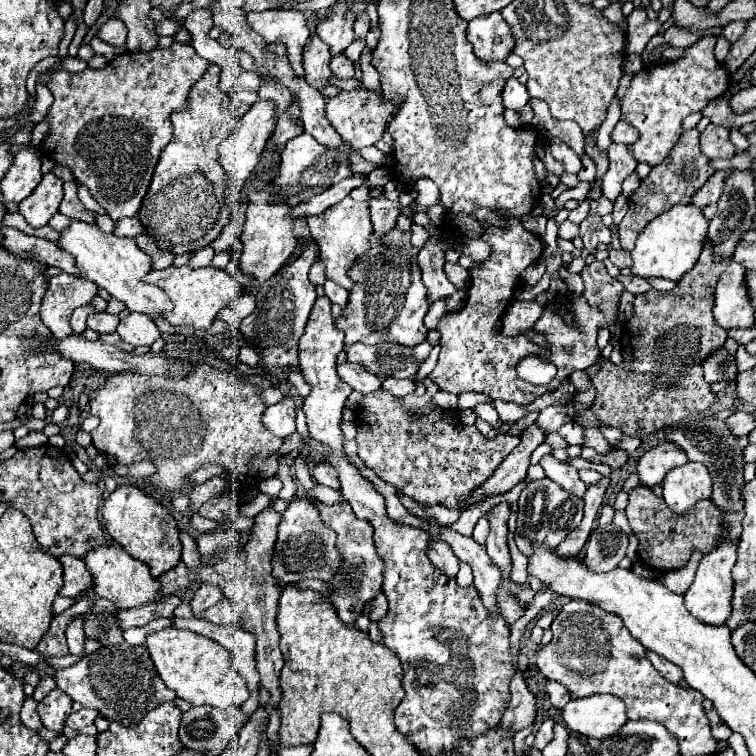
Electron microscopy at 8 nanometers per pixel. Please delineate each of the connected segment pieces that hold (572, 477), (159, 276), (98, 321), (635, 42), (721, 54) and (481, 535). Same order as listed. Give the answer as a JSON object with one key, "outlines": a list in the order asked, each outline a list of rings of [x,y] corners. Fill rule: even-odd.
{"outlines":[[[[546,454],[540,460],[540,466],[544,468],[544,474],[554,480],[556,484],[560,484],[562,488],[566,488],[568,492],[576,494],[576,496],[584,496],[586,492],[586,484],[578,478],[578,470],[566,462],[558,462],[552,454]]],[[[170,266],[164,270],[152,270],[146,276],[146,282],[160,286],[170,300],[174,302],[174,310],[168,314],[170,324],[192,324],[194,328],[210,328],[216,314],[230,302],[240,297],[241,286],[224,270],[206,266],[206,268],[190,268],[186,266]]],[[[96,312],[96,314],[88,316],[88,328],[98,332],[98,334],[114,332],[118,322],[120,322],[118,316],[112,316],[112,314],[106,314],[106,312]]],[[[638,6],[628,16],[628,32],[626,32],[626,52],[642,54],[648,40],[658,32],[660,22],[646,18],[646,8]]],[[[716,36],[716,46],[714,46],[714,56],[718,62],[724,62],[726,54],[730,50],[730,42],[724,40],[724,36]]],[[[482,516],[480,520],[478,520],[478,524],[474,526],[474,532],[472,532],[472,538],[476,540],[476,542],[480,542],[480,544],[484,544],[486,542],[486,538],[488,538],[488,532],[490,532],[490,526],[488,526],[488,520]]]]}

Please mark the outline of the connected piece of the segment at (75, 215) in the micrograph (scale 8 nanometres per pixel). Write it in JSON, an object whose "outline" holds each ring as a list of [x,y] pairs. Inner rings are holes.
{"outline":[[[64,182],[64,200],[60,204],[60,214],[72,218],[72,220],[80,220],[80,222],[96,222],[94,214],[90,210],[84,208],[84,204],[78,200],[78,192],[76,192],[76,184],[74,182]]]}

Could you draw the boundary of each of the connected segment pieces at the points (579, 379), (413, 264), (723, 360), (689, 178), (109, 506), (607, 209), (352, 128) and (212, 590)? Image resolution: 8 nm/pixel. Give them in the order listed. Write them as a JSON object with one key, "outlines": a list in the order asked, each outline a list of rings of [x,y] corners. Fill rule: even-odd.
{"outlines":[[[[576,370],[572,376],[570,376],[570,382],[574,380],[574,386],[576,386],[576,390],[580,390],[580,392],[584,392],[584,390],[588,390],[590,386],[592,386],[592,382],[590,382],[590,378],[588,378],[588,374],[584,372],[584,370]]],[[[400,228],[388,232],[388,244],[376,244],[376,236],[370,236],[368,256],[348,272],[356,288],[350,290],[342,314],[334,318],[336,328],[346,336],[346,344],[396,342],[412,348],[426,338],[428,328],[424,326],[424,316],[428,314],[430,302],[416,260],[418,252],[420,248],[410,242],[410,232],[402,232]]],[[[722,346],[720,350],[712,352],[704,360],[702,370],[704,370],[704,380],[708,384],[714,384],[714,382],[732,382],[738,376],[738,370],[736,370],[736,354],[728,352]]],[[[696,128],[684,130],[676,142],[676,146],[664,158],[664,162],[654,166],[650,170],[650,174],[640,182],[638,190],[630,196],[630,208],[628,208],[628,212],[620,224],[620,230],[618,230],[622,250],[628,250],[628,252],[632,250],[638,234],[644,230],[644,226],[650,220],[654,220],[656,216],[660,216],[662,212],[670,210],[676,204],[690,204],[692,196],[706,184],[708,176],[712,176],[714,168],[710,166],[710,158],[700,152],[698,138],[700,138],[700,132]],[[692,162],[696,162],[696,164],[692,164]]],[[[118,486],[102,504],[102,516],[106,522],[108,534],[122,546],[126,552],[142,560],[144,564],[150,566],[152,576],[160,576],[174,568],[180,562],[182,554],[182,544],[178,538],[178,526],[172,514],[152,496],[144,494],[142,490],[134,486]]],[[[600,198],[600,200],[594,200],[590,202],[590,214],[596,214],[596,216],[606,216],[612,212],[612,202],[606,200],[606,198]]],[[[360,86],[350,92],[340,90],[334,98],[328,98],[326,100],[326,118],[330,120],[334,130],[342,136],[342,140],[348,142],[354,150],[358,150],[362,146],[372,146],[382,138],[388,126],[388,116],[392,116],[392,108],[396,108],[396,104],[388,104],[382,92],[374,92],[374,90]]],[[[204,582],[204,584],[196,590],[196,594],[194,594],[194,598],[192,598],[192,612],[194,612],[194,616],[200,616],[202,610],[218,604],[220,598],[222,598],[220,586]]]]}

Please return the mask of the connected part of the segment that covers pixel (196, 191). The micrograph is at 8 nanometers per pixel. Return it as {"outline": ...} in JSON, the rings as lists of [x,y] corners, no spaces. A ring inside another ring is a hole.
{"outline":[[[212,64],[212,68],[208,68],[208,72],[192,86],[188,108],[172,112],[170,120],[174,126],[174,138],[160,154],[150,190],[138,212],[146,234],[156,240],[158,248],[172,250],[174,254],[196,252],[212,244],[230,222],[230,208],[220,194],[228,186],[228,176],[218,164],[218,144],[252,106],[232,102],[220,90],[218,82],[220,68]]]}

